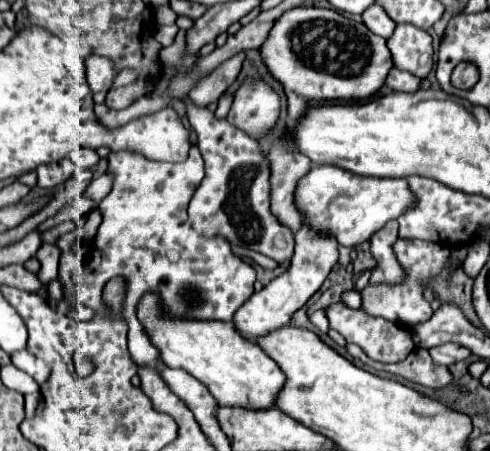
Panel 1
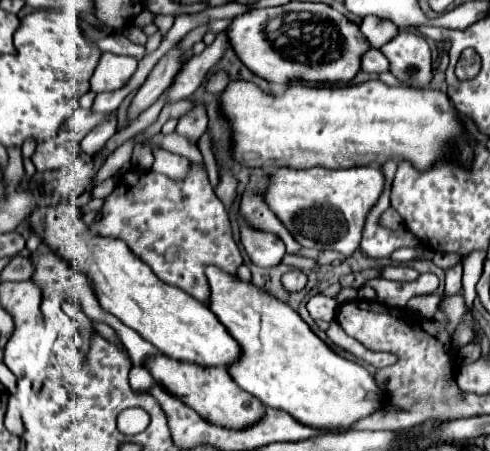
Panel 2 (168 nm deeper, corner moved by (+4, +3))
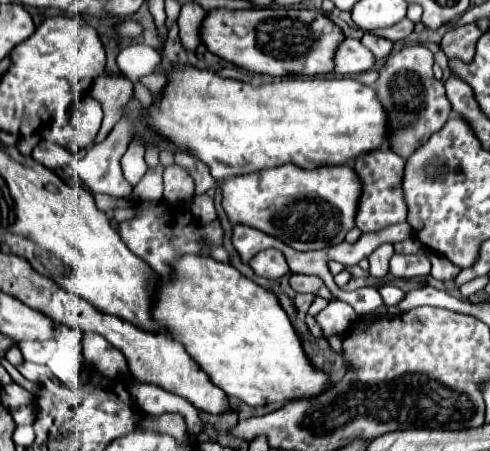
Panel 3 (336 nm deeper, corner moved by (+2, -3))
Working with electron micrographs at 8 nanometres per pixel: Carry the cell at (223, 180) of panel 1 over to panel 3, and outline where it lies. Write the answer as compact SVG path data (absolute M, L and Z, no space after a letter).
M267 248L255 254L249 260L249 266L257 276L263 276L263 278L281 278L289 272L285 256L281 254L281 250L275 250L275 248Z

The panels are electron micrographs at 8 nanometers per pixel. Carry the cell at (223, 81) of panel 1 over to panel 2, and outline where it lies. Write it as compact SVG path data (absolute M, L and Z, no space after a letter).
M195 104L195 108L189 114L179 118L177 128L175 128L175 132L179 136L185 136L193 144L199 142L199 138L205 134L205 130L207 130L207 112L205 112L203 104Z

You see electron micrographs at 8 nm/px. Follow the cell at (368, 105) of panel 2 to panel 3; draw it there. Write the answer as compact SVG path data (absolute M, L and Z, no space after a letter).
M175 66L171 72L167 72L167 76L169 82L163 90L161 104L151 106L147 114L149 124L167 136L171 144L185 148L201 158L209 166L215 180L277 168L283 164L295 164L305 170L349 164L359 156L383 148L391 138L389 116L381 106L377 92L357 80L307 78L253 86L239 80L219 78L213 72L197 70L193 66Z

